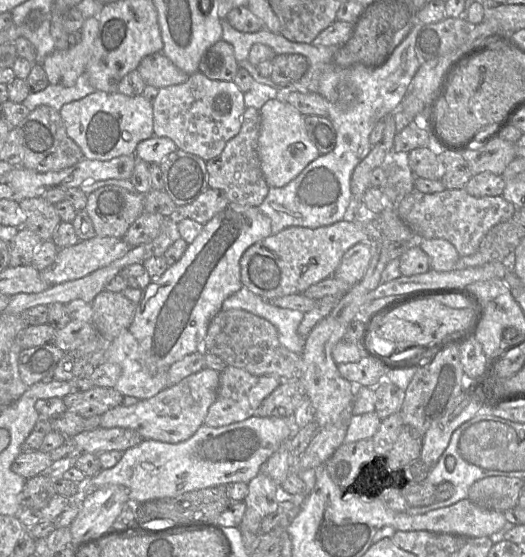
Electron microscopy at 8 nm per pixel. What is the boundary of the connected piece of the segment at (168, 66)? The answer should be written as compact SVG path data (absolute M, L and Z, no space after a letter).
M162 52L145 56L137 70L146 85L156 88L185 82L188 74L176 67Z

